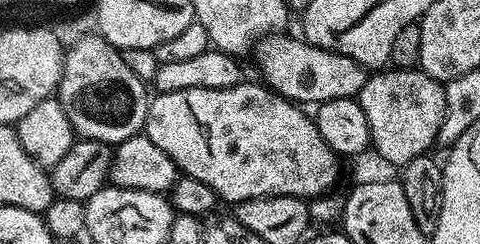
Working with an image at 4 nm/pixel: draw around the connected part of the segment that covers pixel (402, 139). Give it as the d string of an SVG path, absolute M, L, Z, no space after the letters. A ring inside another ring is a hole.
M382 69L371 74L356 96L364 109L364 117L368 117L370 126L370 142L373 150L378 150L382 159L390 163L405 165L416 157L427 154L430 146L435 146L440 125L444 121L446 112L446 89L439 80L421 69Z

